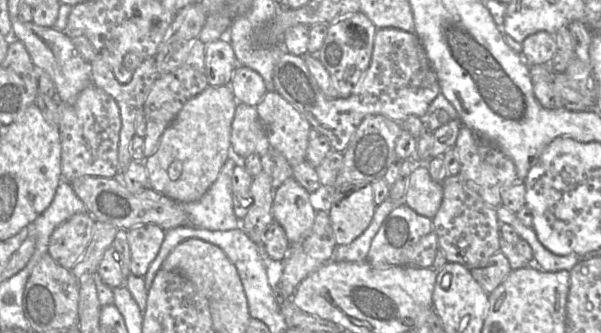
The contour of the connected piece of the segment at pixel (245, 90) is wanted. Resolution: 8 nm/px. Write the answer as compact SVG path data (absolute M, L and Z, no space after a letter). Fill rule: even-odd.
M242 65L234 70L229 84L237 102L256 107L267 93L263 78L256 71Z

